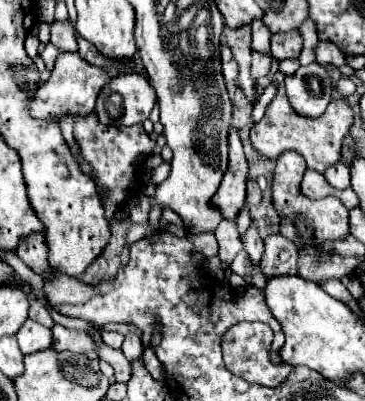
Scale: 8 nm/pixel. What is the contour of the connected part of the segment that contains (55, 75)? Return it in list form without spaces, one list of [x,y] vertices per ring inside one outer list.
[[[58,54],[54,70],[50,74],[50,80],[36,90],[36,96],[28,100],[28,112],[34,118],[42,120],[56,120],[60,122],[66,116],[88,116],[94,112],[96,106],[96,96],[100,94],[100,88],[110,82],[110,76],[102,72],[100,68],[94,68],[88,64],[80,54]]]

